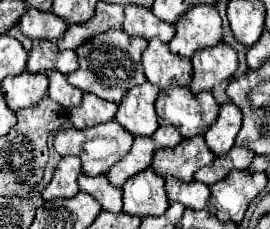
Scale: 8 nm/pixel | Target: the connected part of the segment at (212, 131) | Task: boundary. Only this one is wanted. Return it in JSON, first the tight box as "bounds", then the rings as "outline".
{"bounds":[205,103,241,155],"outline":[[[235,103],[219,105],[219,115],[205,133],[207,147],[215,155],[227,153],[235,145],[235,137],[239,129],[241,129],[241,109]]]}

